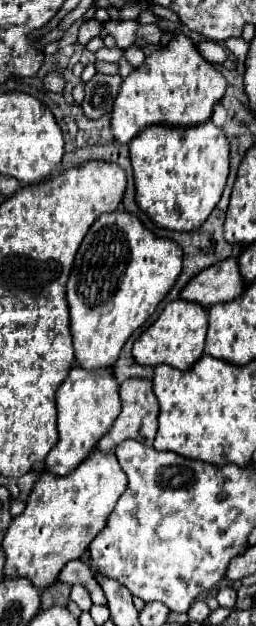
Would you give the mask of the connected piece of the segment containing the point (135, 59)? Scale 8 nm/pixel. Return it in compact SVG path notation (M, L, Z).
M134 44L125 49L124 57L135 68L141 66L146 58L143 51Z

